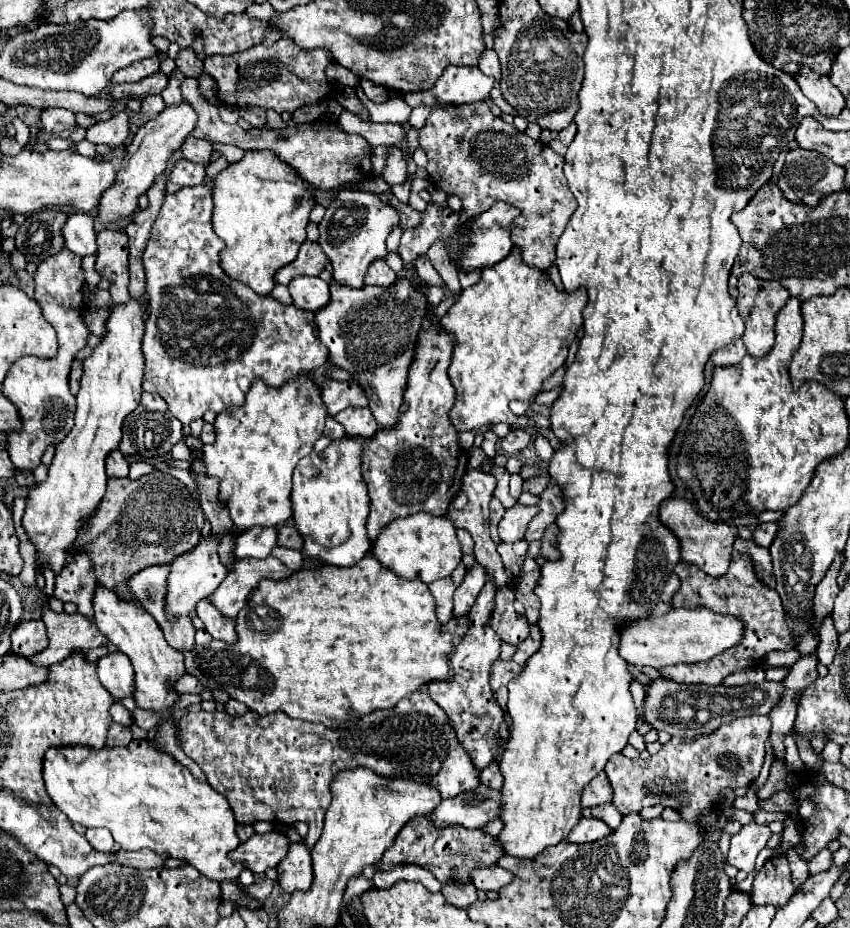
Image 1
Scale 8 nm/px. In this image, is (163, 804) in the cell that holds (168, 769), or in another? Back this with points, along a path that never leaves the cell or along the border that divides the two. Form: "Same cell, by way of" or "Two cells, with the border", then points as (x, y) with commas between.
Same cell, by way of (165, 785), (174, 798)

